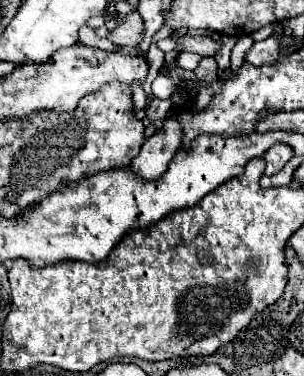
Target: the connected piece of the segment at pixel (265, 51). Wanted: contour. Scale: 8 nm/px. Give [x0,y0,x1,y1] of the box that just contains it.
[245,29,283,67]

